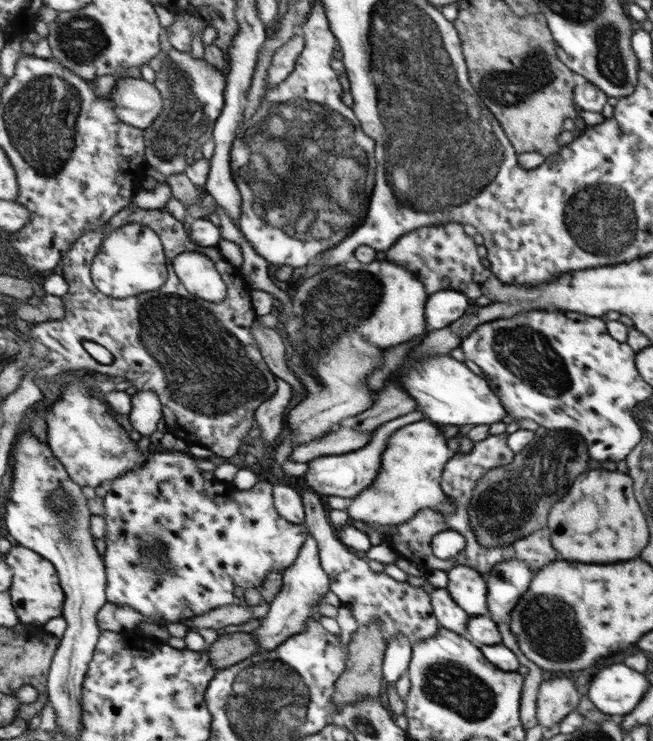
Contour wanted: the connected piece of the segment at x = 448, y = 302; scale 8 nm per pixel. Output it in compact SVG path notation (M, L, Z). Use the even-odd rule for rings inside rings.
M439 290L429 295L425 308L429 330L440 330L468 311L468 298L454 290ZM430 304L430 306L428 306Z

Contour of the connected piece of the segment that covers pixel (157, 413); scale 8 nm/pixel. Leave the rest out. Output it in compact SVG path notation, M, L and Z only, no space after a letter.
M134 391L133 411L129 414L129 418L136 432L142 432L144 436L156 434L160 430L160 422L165 420L164 414L160 396L156 392Z

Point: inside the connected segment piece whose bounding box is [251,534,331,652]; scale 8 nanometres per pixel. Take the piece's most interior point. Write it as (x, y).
(305, 583)

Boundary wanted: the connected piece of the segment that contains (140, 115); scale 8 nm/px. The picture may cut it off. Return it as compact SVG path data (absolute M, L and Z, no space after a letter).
M143 78L120 79L110 98L115 101L122 121L144 131L157 124L166 107L160 88Z

